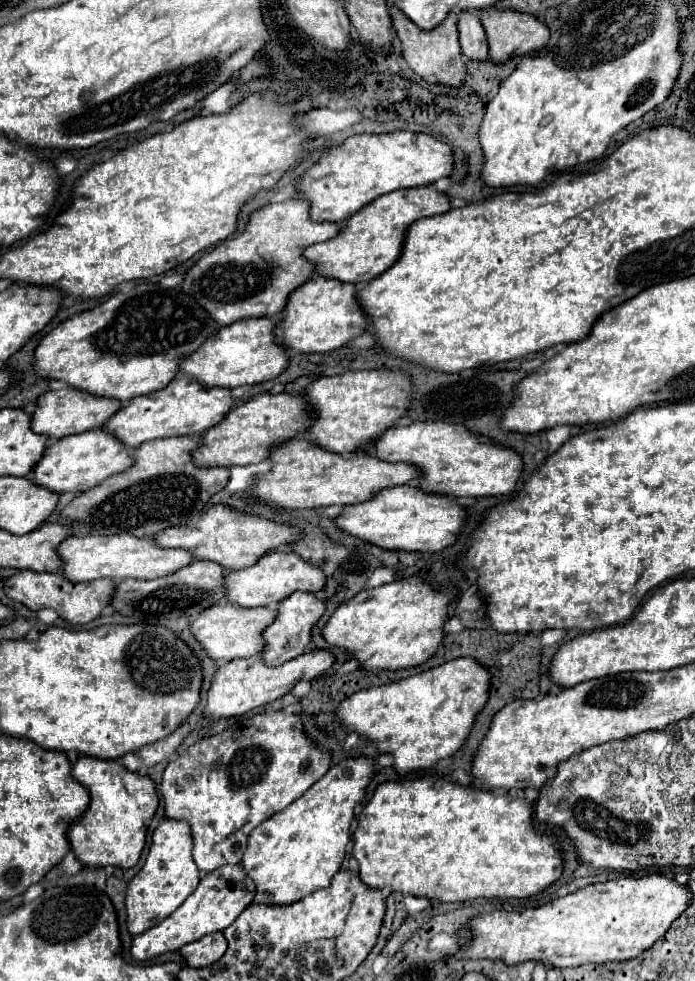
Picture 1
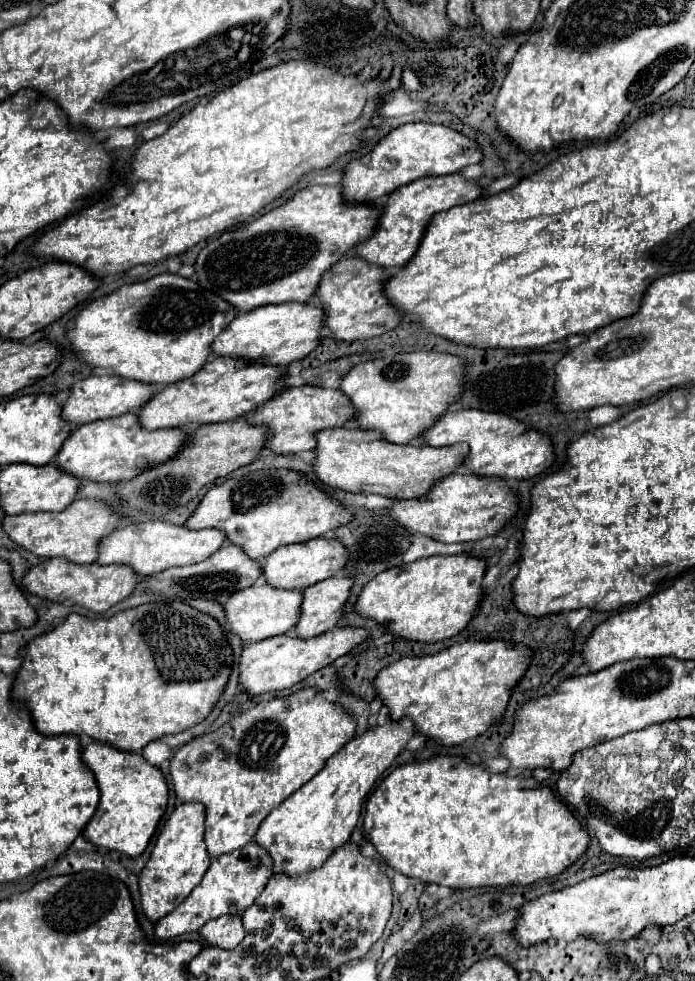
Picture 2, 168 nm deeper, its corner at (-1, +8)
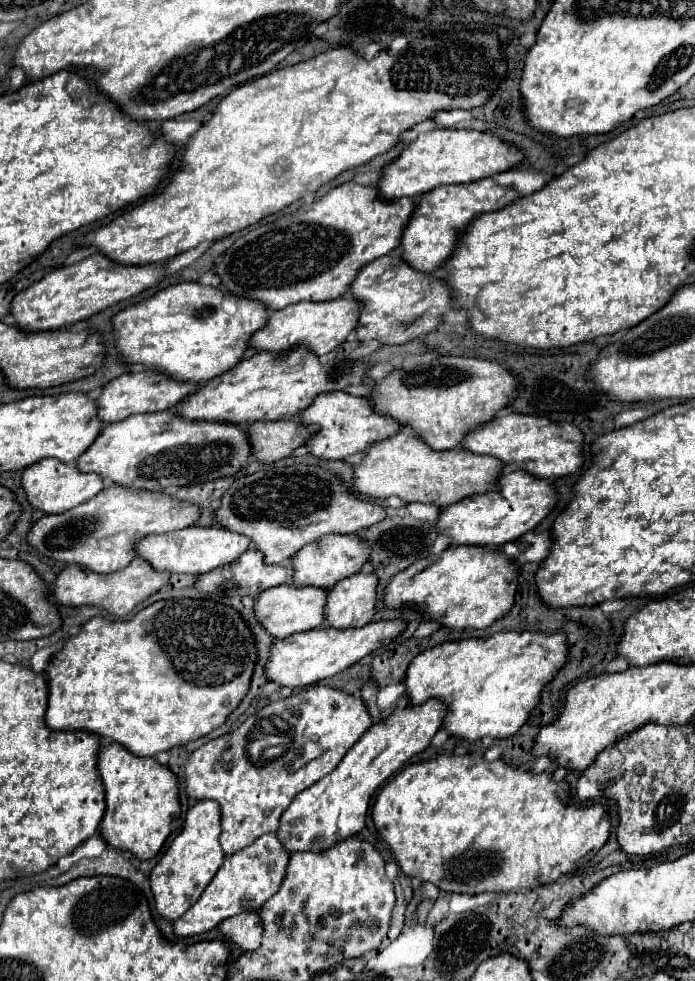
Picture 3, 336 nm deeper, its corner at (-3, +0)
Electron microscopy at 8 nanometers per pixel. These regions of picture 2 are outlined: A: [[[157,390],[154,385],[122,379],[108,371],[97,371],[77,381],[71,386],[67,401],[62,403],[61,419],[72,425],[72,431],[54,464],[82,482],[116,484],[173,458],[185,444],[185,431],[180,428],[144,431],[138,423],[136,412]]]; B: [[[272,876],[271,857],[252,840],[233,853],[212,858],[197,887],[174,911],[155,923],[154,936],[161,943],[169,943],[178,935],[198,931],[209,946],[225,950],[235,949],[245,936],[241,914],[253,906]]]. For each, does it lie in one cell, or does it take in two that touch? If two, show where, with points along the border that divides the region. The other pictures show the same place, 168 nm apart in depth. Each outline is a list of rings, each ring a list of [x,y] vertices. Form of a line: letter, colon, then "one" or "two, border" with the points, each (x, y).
A: two, border (135, 412), (130, 411), (117, 416), (85, 422), (72, 428)
B: two, border (240, 914), (221, 914), (209, 920), (198, 931)

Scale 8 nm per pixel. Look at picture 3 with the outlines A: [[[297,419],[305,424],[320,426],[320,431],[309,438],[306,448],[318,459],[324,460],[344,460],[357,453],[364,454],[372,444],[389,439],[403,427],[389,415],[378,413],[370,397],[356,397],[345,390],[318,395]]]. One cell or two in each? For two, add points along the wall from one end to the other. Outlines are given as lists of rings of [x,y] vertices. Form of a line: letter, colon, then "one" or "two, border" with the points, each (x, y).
A: one

